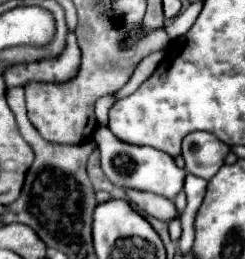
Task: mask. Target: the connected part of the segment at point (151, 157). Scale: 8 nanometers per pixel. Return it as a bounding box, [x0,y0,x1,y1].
[92,126,186,200]

